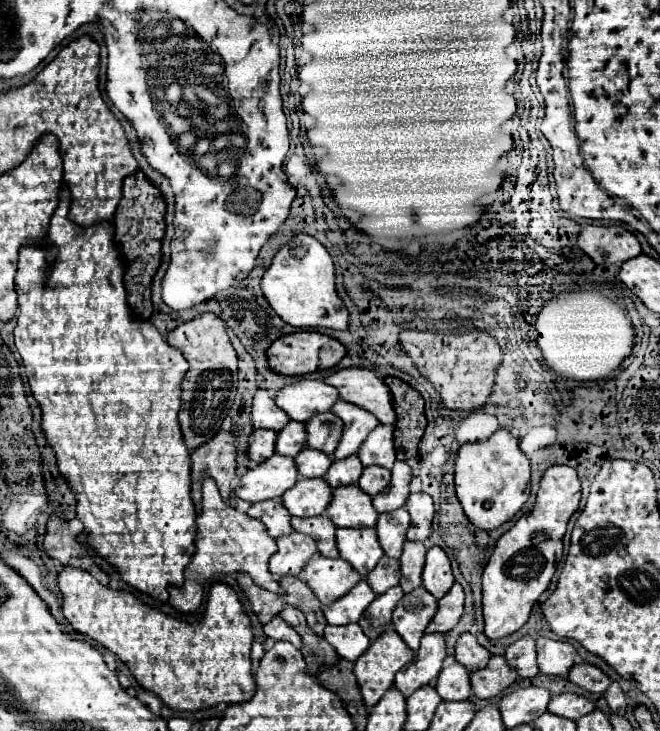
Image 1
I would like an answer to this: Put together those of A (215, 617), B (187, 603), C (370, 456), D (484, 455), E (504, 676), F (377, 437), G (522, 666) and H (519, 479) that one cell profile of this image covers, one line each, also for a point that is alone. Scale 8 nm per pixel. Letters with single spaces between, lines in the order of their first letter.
A
B
C F
D H
E
G

